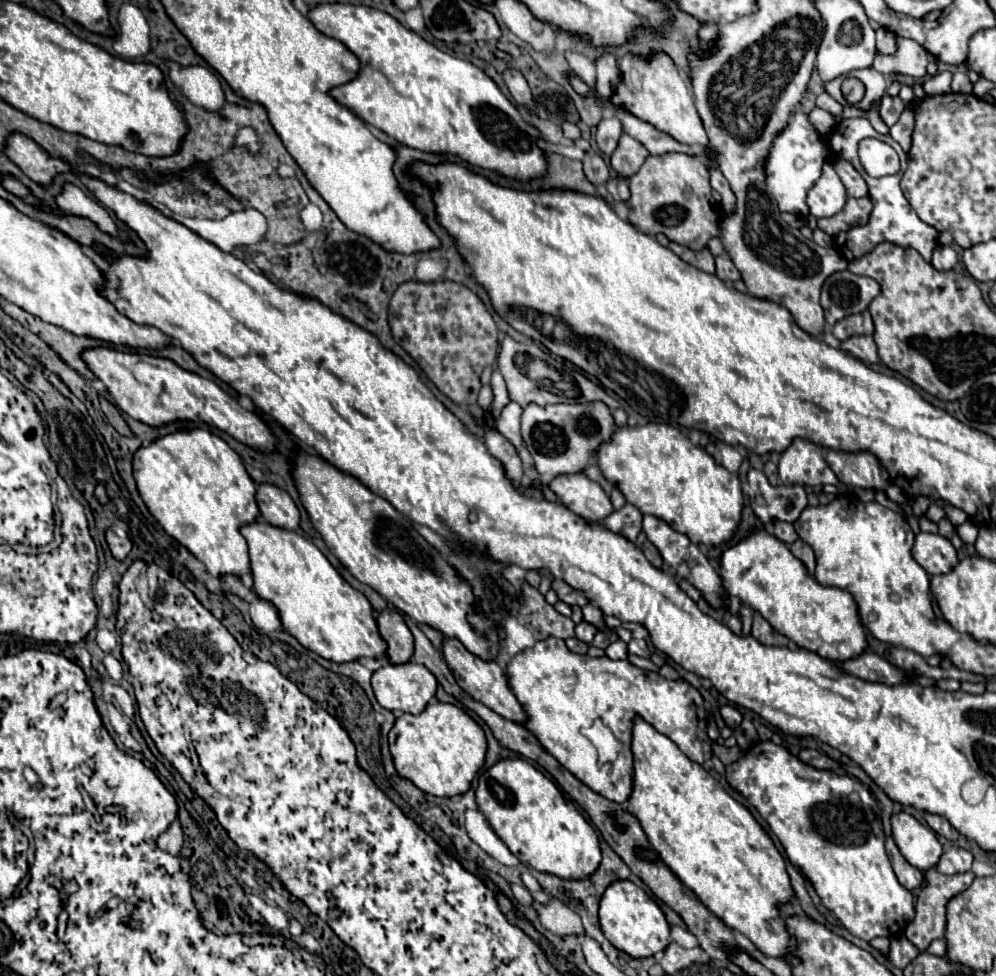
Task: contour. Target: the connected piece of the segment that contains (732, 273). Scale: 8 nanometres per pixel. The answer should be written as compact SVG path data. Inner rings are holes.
M717 256L717 258L715 258L715 264L717 264L717 272L715 272L715 274L717 274L723 282L741 280L739 270L735 268L735 264L733 264L727 256Z

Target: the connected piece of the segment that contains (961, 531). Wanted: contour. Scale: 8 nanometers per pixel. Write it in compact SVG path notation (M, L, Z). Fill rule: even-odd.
M968 520L965 523L958 526L956 528L956 531L958 536L964 543L974 544L978 536L979 527Z

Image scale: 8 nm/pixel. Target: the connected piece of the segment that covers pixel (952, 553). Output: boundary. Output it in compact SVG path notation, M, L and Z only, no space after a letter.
M917 534L913 546L913 558L925 568L927 574L949 574L957 560L957 550L941 534Z

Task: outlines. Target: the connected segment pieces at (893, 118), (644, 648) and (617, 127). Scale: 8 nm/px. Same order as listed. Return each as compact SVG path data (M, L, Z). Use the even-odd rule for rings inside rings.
M889 94L883 96L883 100L881 100L881 118L887 126L893 126L899 120L903 110L905 110L905 102L899 96L895 96L895 98L891 98Z
M633 638L633 640L629 642L629 652L631 652L631 654L637 654L637 656L643 656L643 658L651 658L651 650L649 650L649 646L647 646L645 640Z
M605 116L597 124L597 146L603 152L603 156L611 156L611 152L617 148L617 140L621 136L621 122L617 116Z

